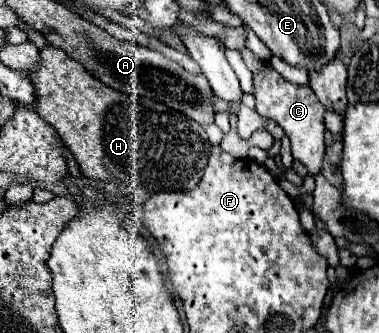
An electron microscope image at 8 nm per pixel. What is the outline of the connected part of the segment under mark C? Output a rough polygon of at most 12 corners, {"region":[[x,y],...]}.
{"region":[[268,62],[254,74],[256,112],[282,126],[294,160],[318,174],[324,104]]}

